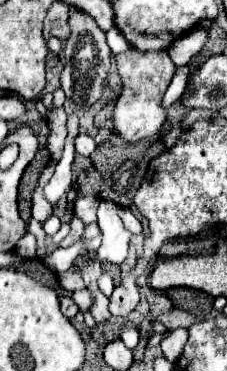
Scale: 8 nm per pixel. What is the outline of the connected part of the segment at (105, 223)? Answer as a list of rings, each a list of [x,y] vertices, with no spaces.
[[[100,201],[98,207],[98,225],[102,231],[102,245],[96,253],[98,263],[122,263],[128,255],[130,231],[124,229],[118,217],[118,205],[112,201]]]

